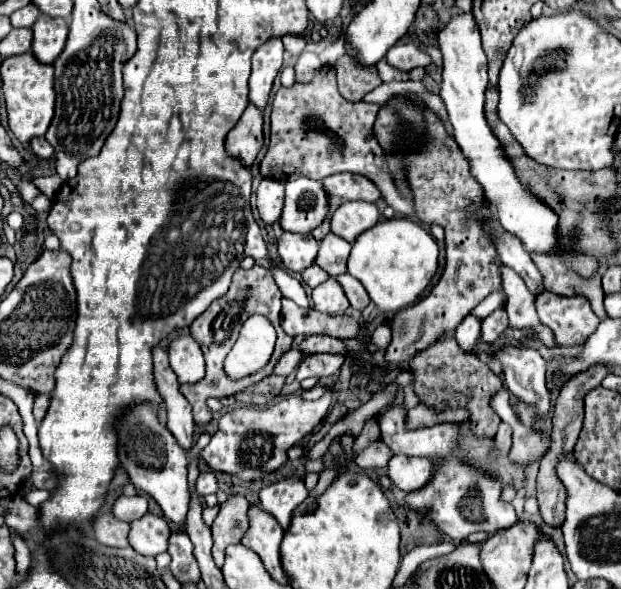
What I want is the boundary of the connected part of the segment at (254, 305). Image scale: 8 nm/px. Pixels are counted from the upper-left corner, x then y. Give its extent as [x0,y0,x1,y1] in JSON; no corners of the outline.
[181,266,293,426]

